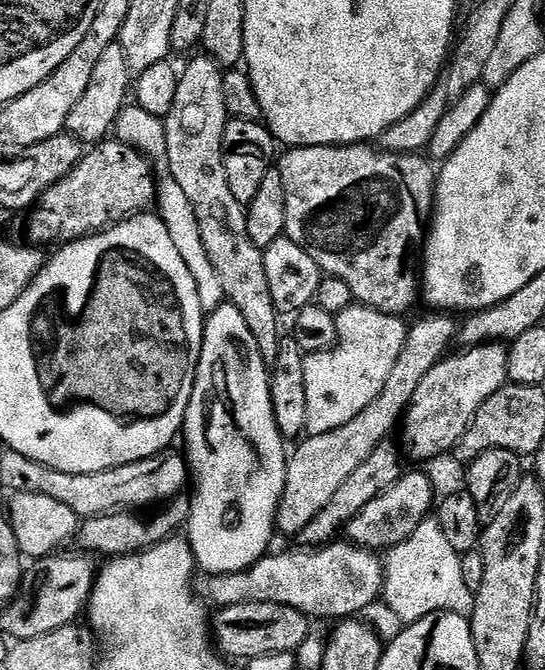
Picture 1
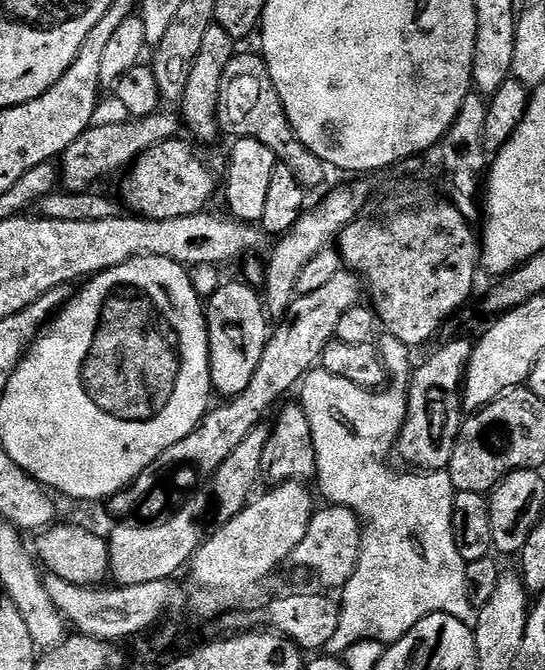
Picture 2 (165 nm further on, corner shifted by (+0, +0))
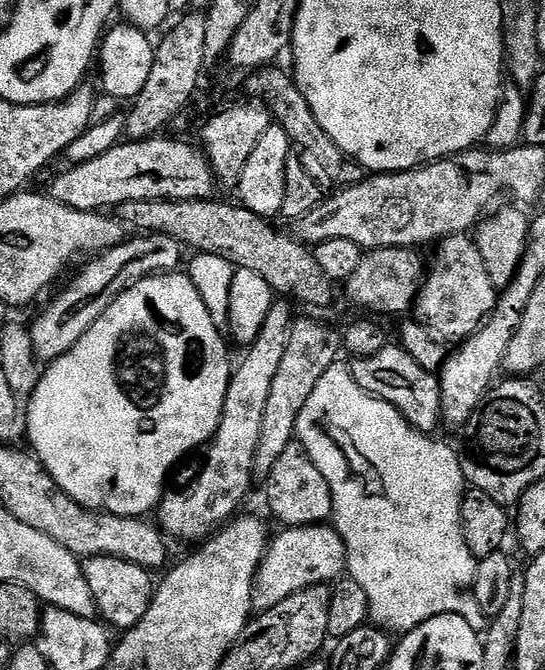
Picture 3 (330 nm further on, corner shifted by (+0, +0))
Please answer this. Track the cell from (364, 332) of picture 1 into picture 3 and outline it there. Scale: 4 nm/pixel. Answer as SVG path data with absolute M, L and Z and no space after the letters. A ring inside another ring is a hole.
M340 362L332 364L324 376L319 378L313 393L307 398L306 404L302 406L301 412L304 416L298 414L294 436L309 456L310 462L325 479L326 486L330 488L333 504L332 516L340 516L340 526L336 531L344 539L344 548L352 548L352 569L347 571L347 575L350 576L356 572L356 576L352 580L358 582L358 585L362 586L366 592L368 620L385 633L403 634L414 631L422 622L435 616L454 614L458 618L466 618L466 622L470 622L470 626L475 632L483 633L486 628L486 617L472 596L472 584L475 582L478 560L477 557L470 554L460 529L460 504L464 501L466 483L460 469L457 449L455 447L453 449L447 448L444 444L435 444L431 435L412 427L408 423L408 419L397 408L390 406L390 402L379 400L366 390L362 390L362 386L358 386L358 382L352 377L351 371L347 367L343 368L342 364Z

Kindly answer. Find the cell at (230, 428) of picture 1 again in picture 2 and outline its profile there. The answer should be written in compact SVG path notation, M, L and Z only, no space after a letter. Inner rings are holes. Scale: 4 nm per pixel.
M246 282L239 283L222 285L206 300L212 386L224 398L238 397L249 386L270 335L270 320L261 293Z

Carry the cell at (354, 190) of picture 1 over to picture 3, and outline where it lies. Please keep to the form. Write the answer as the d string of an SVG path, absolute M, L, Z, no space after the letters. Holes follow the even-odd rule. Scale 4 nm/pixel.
M467 235L449 236L436 249L436 257L432 264L430 260L430 267L415 297L415 319L441 342L463 342L491 317L496 308L498 289L486 274L475 243Z

